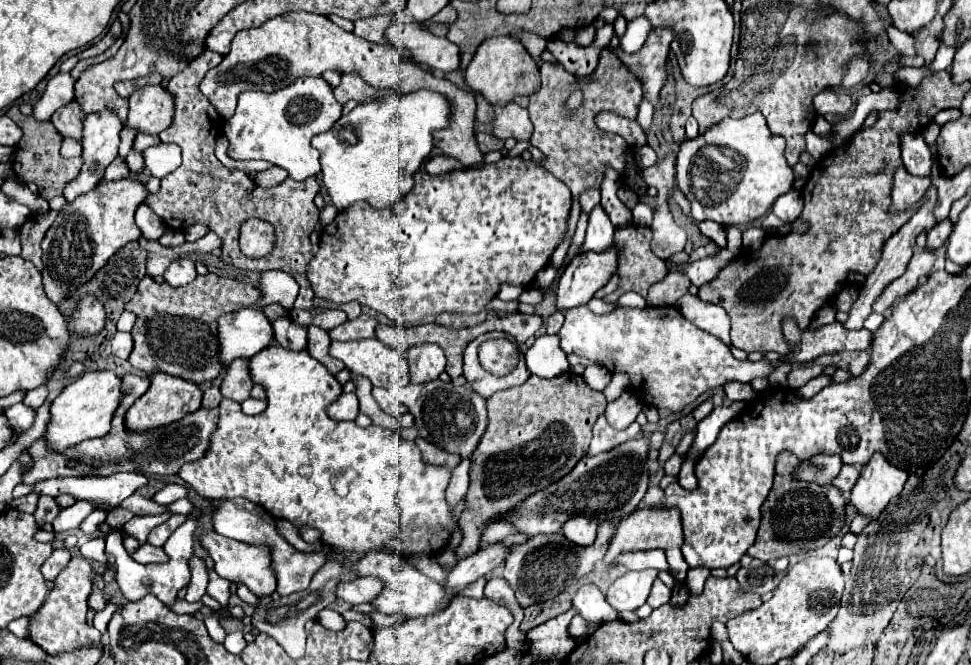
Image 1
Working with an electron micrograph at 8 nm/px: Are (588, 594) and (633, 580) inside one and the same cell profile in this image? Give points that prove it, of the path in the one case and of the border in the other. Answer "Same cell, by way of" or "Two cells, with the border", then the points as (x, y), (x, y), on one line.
Two cells, with the border (605, 594), (606, 601), (608, 601), (608, 603), (610, 603), (610, 605), (617, 612), (619, 612)

